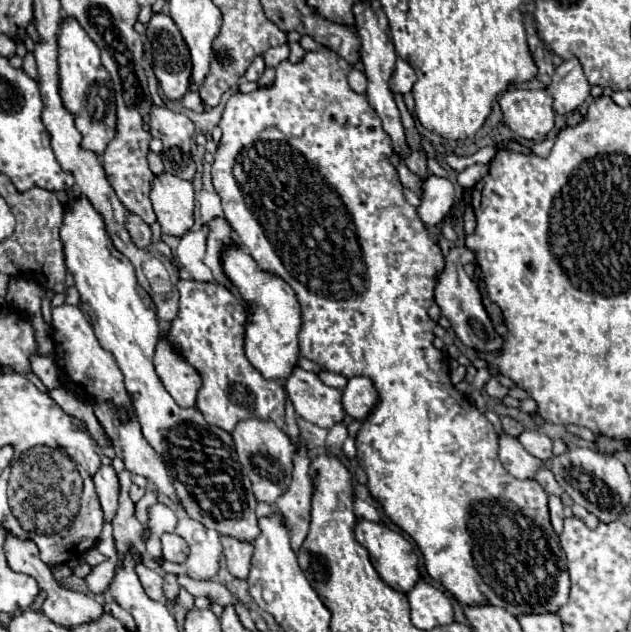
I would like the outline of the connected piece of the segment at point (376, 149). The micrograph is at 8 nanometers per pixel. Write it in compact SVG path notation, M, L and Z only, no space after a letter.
M320 48L314 52L306 52L304 58L298 62L284 60L276 68L274 86L258 88L252 94L236 92L230 96L220 120L222 140L212 164L212 184L222 198L224 216L230 222L236 240L254 256L260 268L278 274L294 288L302 308L302 328L298 334L300 354L316 362L322 370L342 376L366 376L374 382L380 394L380 404L364 420L362 430L356 436L358 456L362 456L364 460L370 494L376 496L376 500L382 504L386 516L396 526L400 526L414 542L418 542L428 574L442 582L444 588L448 588L460 604L496 604L506 608L514 616L558 612L558 608L564 606L568 600L570 576L566 568L566 554L560 546L560 536L550 524L548 494L536 480L518 480L504 470L498 460L498 436L494 432L494 426L466 396L462 396L452 386L448 356L432 344L432 328L436 322L428 316L428 308L434 302L434 276L442 272L444 256L440 252L440 246L430 238L428 224L422 224L418 208L408 204L404 196L404 186L400 184L398 170L390 160L394 152L386 132L382 130L378 114L370 108L366 94L354 92L348 84L348 74L352 72L352 68L352 64L342 60L342 56L338 56L336 52L330 52L330 48Z

